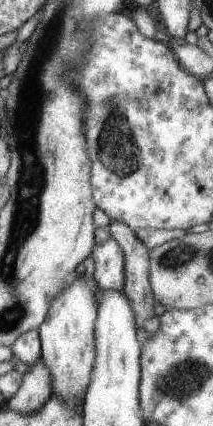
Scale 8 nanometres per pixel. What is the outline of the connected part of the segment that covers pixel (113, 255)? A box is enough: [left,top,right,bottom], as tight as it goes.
[91,238,123,293]

